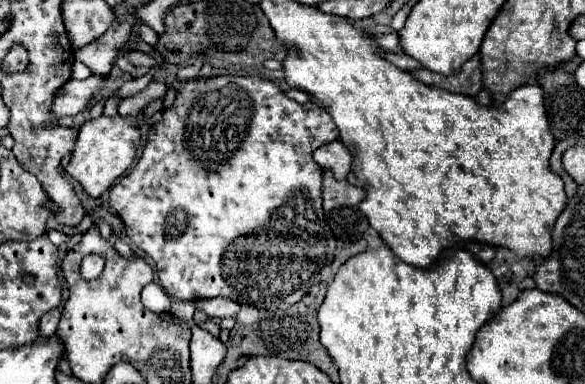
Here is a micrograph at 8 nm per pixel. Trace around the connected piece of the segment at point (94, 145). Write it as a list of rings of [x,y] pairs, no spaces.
[[[103,115],[99,119],[89,119],[79,127],[73,159],[65,167],[65,171],[83,187],[83,191],[89,197],[97,199],[129,169],[129,165],[135,159],[139,141],[141,141],[139,129],[121,115],[115,115],[115,117]]]

